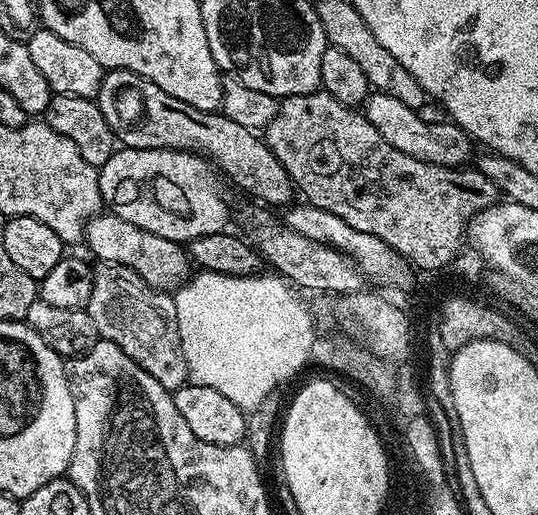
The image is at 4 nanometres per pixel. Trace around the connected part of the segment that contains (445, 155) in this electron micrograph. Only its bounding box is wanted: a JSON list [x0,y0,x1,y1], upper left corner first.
[362,91,474,169]

